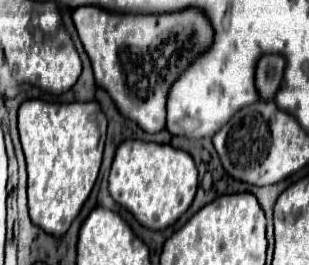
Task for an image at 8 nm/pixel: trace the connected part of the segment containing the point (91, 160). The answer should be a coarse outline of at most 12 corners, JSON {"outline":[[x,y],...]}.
{"outline":[[24,101],[34,225],[64,235],[102,163],[96,101]]}

